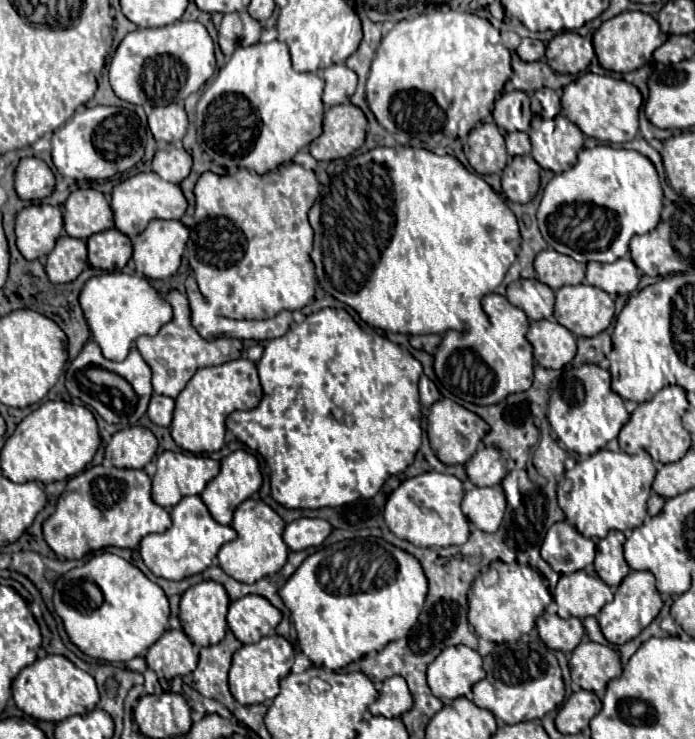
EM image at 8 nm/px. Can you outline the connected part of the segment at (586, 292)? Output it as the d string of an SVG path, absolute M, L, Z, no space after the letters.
M589 284L563 286L555 296L555 320L575 336L597 336L615 316L615 302L601 288Z

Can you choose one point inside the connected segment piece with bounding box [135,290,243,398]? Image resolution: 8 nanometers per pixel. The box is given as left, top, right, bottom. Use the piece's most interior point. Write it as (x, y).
(174, 353)

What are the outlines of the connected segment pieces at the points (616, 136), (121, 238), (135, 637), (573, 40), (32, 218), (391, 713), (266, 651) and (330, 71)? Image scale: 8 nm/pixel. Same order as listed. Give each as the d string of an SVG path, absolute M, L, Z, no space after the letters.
M585 72L569 86L565 86L561 96L561 114L567 116L589 138L611 144L625 144L637 136L641 104L641 92L633 84L621 78Z
M117 228L91 236L87 240L87 248L89 248L89 264L93 268L107 272L121 270L133 254L131 240L125 234L121 234Z
M103 552L55 582L53 604L65 624L69 640L87 656L107 662L127 662L141 656L169 628L165 592L137 566Z
M561 32L547 44L547 62L559 74L579 74L594 57L591 37L575 32Z
M31 204L17 214L17 248L27 260L47 256L63 230L63 217L57 206Z
M393 676L391 680L385 680L379 698L375 704L369 706L369 712L373 716L385 716L385 718L395 718L411 710L413 696L407 688L407 682L401 676Z
M265 636L255 644L243 644L233 654L229 688L239 704L261 704L279 694L279 680L291 672L295 650L283 636Z
M333 64L325 68L323 78L325 78L323 102L327 106L347 104L357 88L357 74L349 70L345 64Z

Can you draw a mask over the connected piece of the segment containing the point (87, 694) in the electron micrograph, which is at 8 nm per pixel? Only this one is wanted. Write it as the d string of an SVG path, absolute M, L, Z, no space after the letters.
M45 656L23 668L13 680L13 700L17 708L37 720L61 722L73 714L85 714L93 710L99 702L99 690L95 678L89 672L77 668L65 656Z

